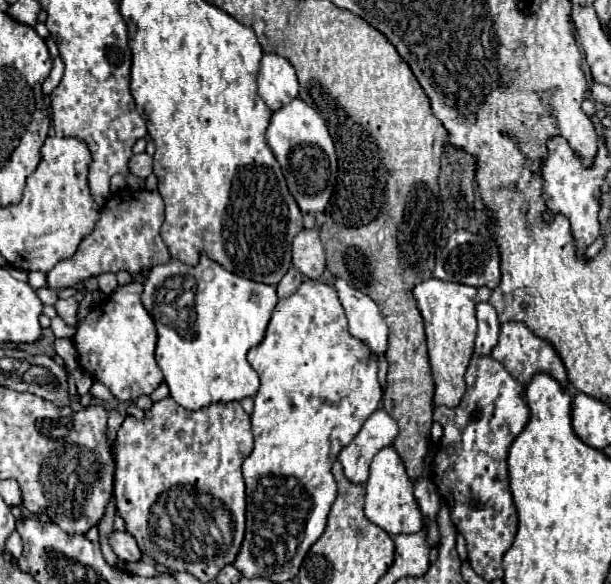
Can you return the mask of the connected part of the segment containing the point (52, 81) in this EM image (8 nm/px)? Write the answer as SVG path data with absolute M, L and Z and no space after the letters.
M58 56L58 58L54 58L54 66L52 66L52 72L50 72L50 76L46 78L46 82L44 82L44 94L50 94L58 84L60 84L60 78L62 78L62 72L64 72L64 64L62 64L62 58Z

